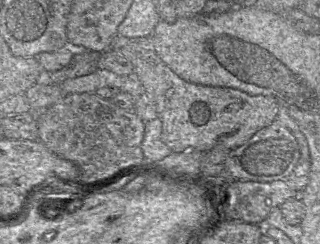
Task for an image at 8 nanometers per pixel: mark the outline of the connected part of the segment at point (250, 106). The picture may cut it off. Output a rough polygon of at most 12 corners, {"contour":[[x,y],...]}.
{"contour":[[116,35],[172,152],[235,149],[273,123],[272,97],[183,80]]}

